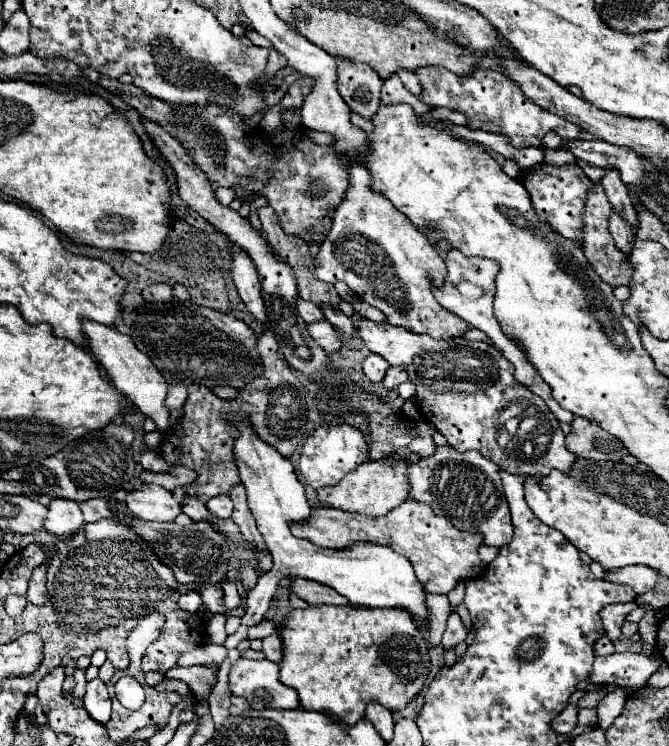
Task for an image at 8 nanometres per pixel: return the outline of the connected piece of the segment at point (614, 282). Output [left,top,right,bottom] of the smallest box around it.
[583,182,633,288]

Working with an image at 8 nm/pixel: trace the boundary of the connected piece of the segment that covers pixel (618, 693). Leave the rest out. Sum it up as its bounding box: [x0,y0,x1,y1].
[597,688,629,730]

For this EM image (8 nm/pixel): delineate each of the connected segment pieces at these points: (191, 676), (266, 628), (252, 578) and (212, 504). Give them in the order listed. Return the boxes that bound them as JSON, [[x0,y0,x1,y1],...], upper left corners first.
[[165,666,217,702],[248,620,277,640],[239,562,257,588],[207,494,233,518]]

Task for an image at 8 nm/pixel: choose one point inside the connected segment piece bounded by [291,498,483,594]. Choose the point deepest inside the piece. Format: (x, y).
(442, 555)

